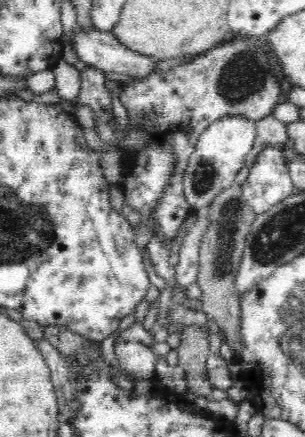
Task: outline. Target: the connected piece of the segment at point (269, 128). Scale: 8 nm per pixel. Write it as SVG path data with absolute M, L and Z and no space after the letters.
M270 116L257 121L257 136L254 147L247 157L247 167L252 167L260 154L268 148L284 150L287 145L288 136L286 136L286 124L275 116Z

